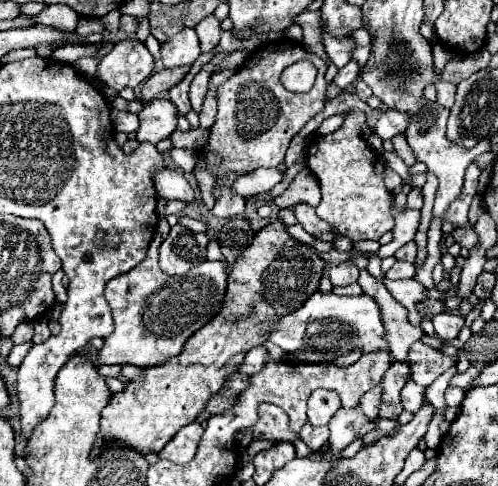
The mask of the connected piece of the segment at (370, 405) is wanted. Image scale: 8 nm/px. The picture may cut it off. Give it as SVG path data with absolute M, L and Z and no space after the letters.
M377 384L375 388L371 388L367 394L363 394L361 398L361 408L367 414L367 418L375 420L377 412L379 412L379 404L381 404L381 384Z

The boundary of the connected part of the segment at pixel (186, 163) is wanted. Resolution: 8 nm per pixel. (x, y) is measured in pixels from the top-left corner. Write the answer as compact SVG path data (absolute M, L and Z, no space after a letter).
M173 148L170 157L178 166L182 166L184 173L190 173L194 170L197 160L197 153L190 149Z

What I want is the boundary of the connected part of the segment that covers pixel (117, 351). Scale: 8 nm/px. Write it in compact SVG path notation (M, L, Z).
M159 232L153 236L149 254L143 264L135 266L105 286L105 298L113 310L115 332L97 352L99 364L131 364L151 368L175 358L191 334L203 328L223 308L227 294L227 268L223 262L203 262L185 276L171 278L157 266L157 248L161 246Z

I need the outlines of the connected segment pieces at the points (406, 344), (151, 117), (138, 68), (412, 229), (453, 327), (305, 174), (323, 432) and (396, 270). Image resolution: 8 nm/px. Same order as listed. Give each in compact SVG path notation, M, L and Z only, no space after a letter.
M361 270L359 284L365 294L373 296L381 310L383 310L383 324L387 326L387 342L391 346L391 354L397 362L403 362L409 366L409 348L413 342L421 340L423 330L415 328L407 320L407 308L399 304L391 292L385 288L383 282L377 282L367 270Z
M157 98L139 112L141 126L137 130L139 142L151 142L157 144L159 140L169 138L177 130L179 110L175 104L171 104L165 98Z
M121 40L113 50L99 62L97 78L113 88L123 90L125 86L137 88L153 70L153 56L139 40Z
M393 208L393 218L395 218L395 228L393 228L393 240L387 246L379 248L379 258L387 258L393 256L403 244L407 244L409 240L415 238L419 222L421 222L421 210L405 210L405 212L397 212L397 208Z
M441 312L433 316L433 326L435 326L435 334L443 340L453 340L459 336L459 330L465 326L465 318L463 316L455 316L449 312Z
M303 168L293 182L289 184L289 188L277 196L277 200L273 200L273 204L277 208L289 208L295 204L308 204L309 206L317 206L319 204L319 184L317 178L311 174L310 170Z
M307 422L307 424L301 428L299 436L301 436L301 440L303 440L313 452L317 452L317 450L321 450L321 446L327 442L327 438L329 438L329 428L327 428L327 426L313 426L313 424Z
M401 264L401 266L393 266L391 270L387 270L385 278L389 278L389 280L403 280L403 278L411 278L413 274L415 274L415 266Z

